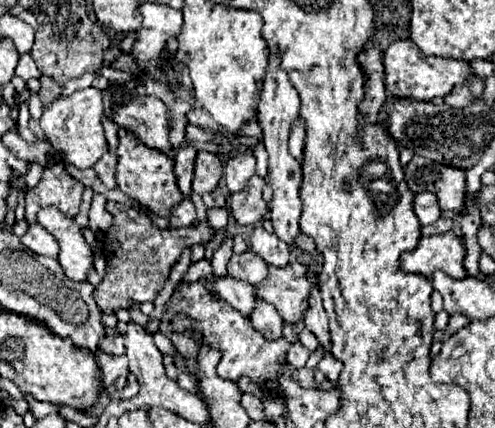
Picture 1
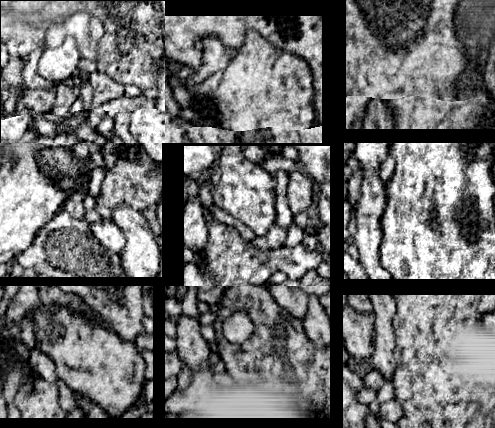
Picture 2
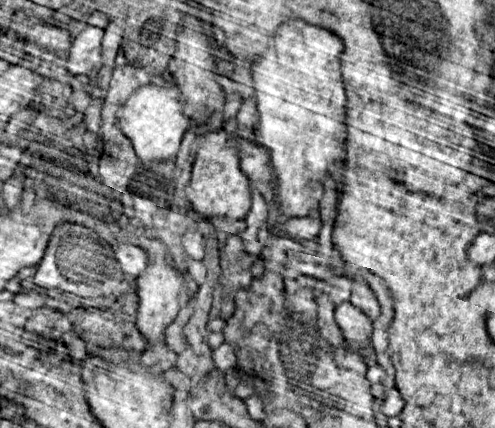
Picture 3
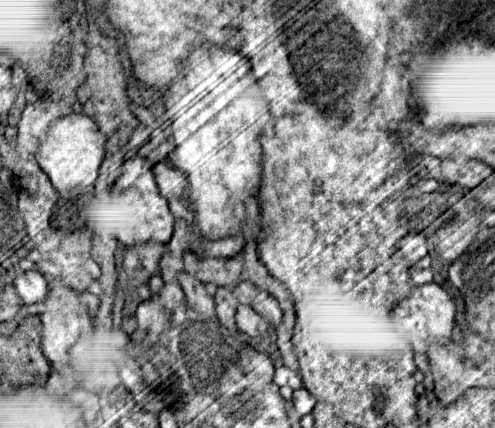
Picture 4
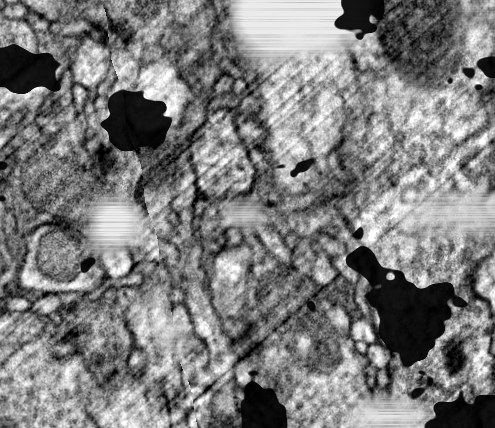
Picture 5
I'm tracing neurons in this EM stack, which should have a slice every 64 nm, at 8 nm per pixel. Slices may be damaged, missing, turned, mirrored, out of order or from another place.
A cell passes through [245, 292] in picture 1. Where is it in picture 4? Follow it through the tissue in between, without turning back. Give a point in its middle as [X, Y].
[195, 293]

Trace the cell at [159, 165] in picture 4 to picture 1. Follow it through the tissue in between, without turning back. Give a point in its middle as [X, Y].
[209, 168]

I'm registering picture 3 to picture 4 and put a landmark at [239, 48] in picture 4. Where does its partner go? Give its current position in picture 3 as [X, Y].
[333, 31]

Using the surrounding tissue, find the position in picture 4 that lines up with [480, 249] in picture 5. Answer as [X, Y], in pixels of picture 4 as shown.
[402, 291]

